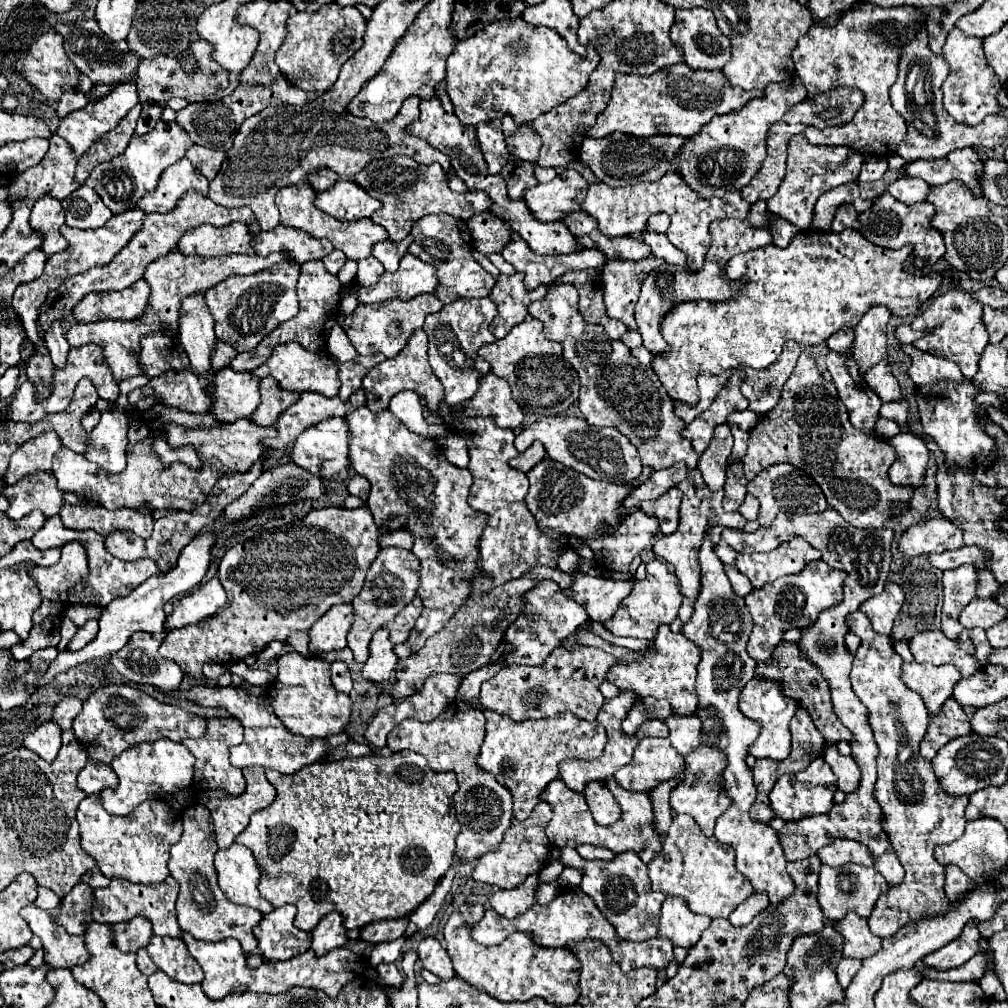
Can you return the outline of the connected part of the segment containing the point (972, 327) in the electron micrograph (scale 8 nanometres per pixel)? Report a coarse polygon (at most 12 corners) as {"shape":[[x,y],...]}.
{"shape":[[952,289],[912,321],[914,347],[978,371],[988,345],[982,307]]}

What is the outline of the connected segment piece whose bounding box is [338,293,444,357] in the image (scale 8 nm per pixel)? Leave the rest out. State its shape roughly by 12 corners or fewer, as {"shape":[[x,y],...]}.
{"shape":[[434,293],[358,305],[338,321],[360,355],[402,351]]}

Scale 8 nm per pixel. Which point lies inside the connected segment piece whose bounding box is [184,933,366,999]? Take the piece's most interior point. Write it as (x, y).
(224, 964)

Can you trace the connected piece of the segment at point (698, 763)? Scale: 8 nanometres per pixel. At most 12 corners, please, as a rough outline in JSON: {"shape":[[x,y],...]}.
{"shape":[[708,747],[686,755],[670,791],[674,813],[694,817],[704,835],[728,809],[724,759]]}

